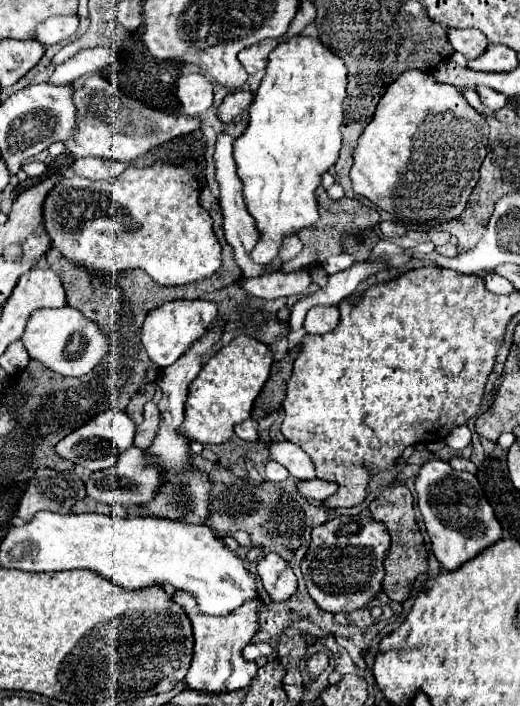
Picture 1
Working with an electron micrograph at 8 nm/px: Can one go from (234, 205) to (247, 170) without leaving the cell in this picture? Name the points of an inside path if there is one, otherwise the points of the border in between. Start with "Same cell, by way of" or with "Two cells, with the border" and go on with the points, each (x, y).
Two cells, with the border (236, 138), (234, 160), (236, 160), (238, 176), (240, 176), (243, 184), (243, 195), (248, 212), (254, 217), (260, 236)

